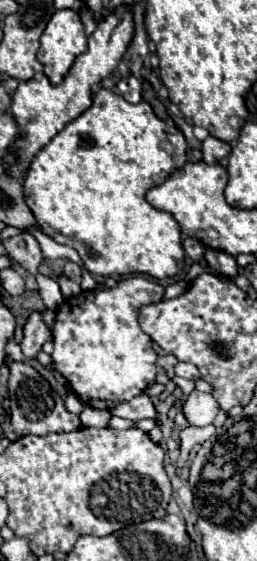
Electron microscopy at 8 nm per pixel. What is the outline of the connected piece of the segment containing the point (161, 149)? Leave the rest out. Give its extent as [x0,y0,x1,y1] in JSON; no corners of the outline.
[25,88,187,278]

